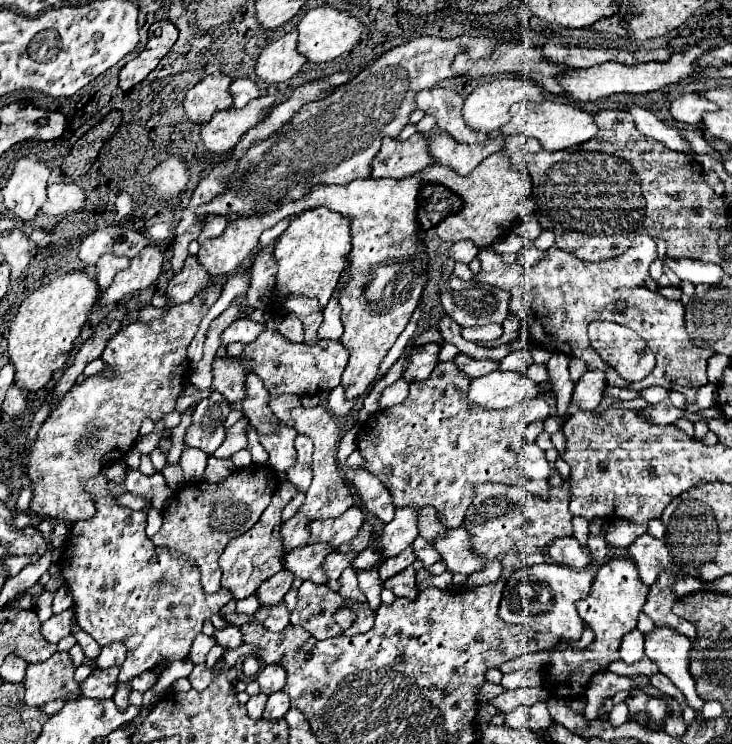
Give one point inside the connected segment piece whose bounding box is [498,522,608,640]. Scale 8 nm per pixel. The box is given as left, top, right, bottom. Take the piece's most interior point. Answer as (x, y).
(545, 597)

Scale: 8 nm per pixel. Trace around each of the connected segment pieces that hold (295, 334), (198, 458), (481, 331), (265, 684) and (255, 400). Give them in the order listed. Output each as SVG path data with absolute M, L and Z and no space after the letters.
M286 316L280 324L278 324L278 330L280 330L280 334L284 334L288 340L292 340L292 342L302 342L302 324L300 324L300 320L296 318L296 316Z
M184 448L182 452L182 458L180 458L180 464L182 464L182 470L184 470L184 478L188 482L198 482L206 470L206 460L208 456L198 450L198 448Z
M490 324L484 328L462 328L462 336L474 342L492 342L498 340L502 334L504 334L502 324Z
M268 664L264 666L264 670L256 676L256 682L260 684L260 690L264 694L272 694L284 688L286 684L286 670L278 664Z
M254 374L246 376L246 398L242 402L244 416L248 416L250 426L256 428L258 434L272 434L274 426L278 426L278 418L270 410L270 394L262 386L262 380Z

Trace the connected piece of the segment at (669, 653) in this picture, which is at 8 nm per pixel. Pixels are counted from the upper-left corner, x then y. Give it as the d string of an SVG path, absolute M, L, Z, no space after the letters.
M656 626L652 632L644 636L644 650L650 660L654 660L660 668L662 674L666 674L676 688L680 688L690 702L690 706L696 710L696 718L704 720L700 714L702 700L696 694L694 688L694 678L688 672L688 660L690 660L690 648L692 642L678 634L672 628L666 626Z

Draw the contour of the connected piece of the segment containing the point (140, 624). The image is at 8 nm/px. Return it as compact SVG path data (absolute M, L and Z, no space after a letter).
M100 474L98 478L88 478L84 486L84 490L96 502L96 514L90 520L80 520L72 524L70 538L62 554L62 574L66 578L66 586L74 596L80 628L88 632L100 646L120 640L128 648L128 658L118 676L120 686L112 698L116 706L124 712L130 706L128 698L132 692L128 682L142 672L152 670L154 666L158 666L158 662L176 662L188 658L190 646L194 638L202 632L204 622L210 620L212 614L218 614L232 600L232 594L226 588L220 588L214 594L206 594L200 584L198 566L194 566L190 558L178 554L178 550L154 546L144 532L146 510L126 510L124 506L118 506L116 498L110 496L106 488L104 474Z

